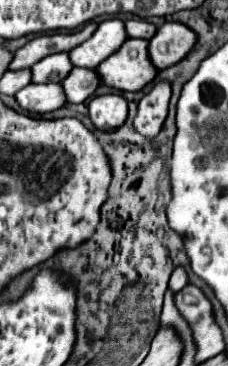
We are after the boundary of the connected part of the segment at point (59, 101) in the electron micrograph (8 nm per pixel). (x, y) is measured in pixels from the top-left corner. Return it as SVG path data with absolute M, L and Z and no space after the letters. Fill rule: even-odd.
M28 84L16 94L16 100L24 110L38 114L52 112L68 102L62 84Z

